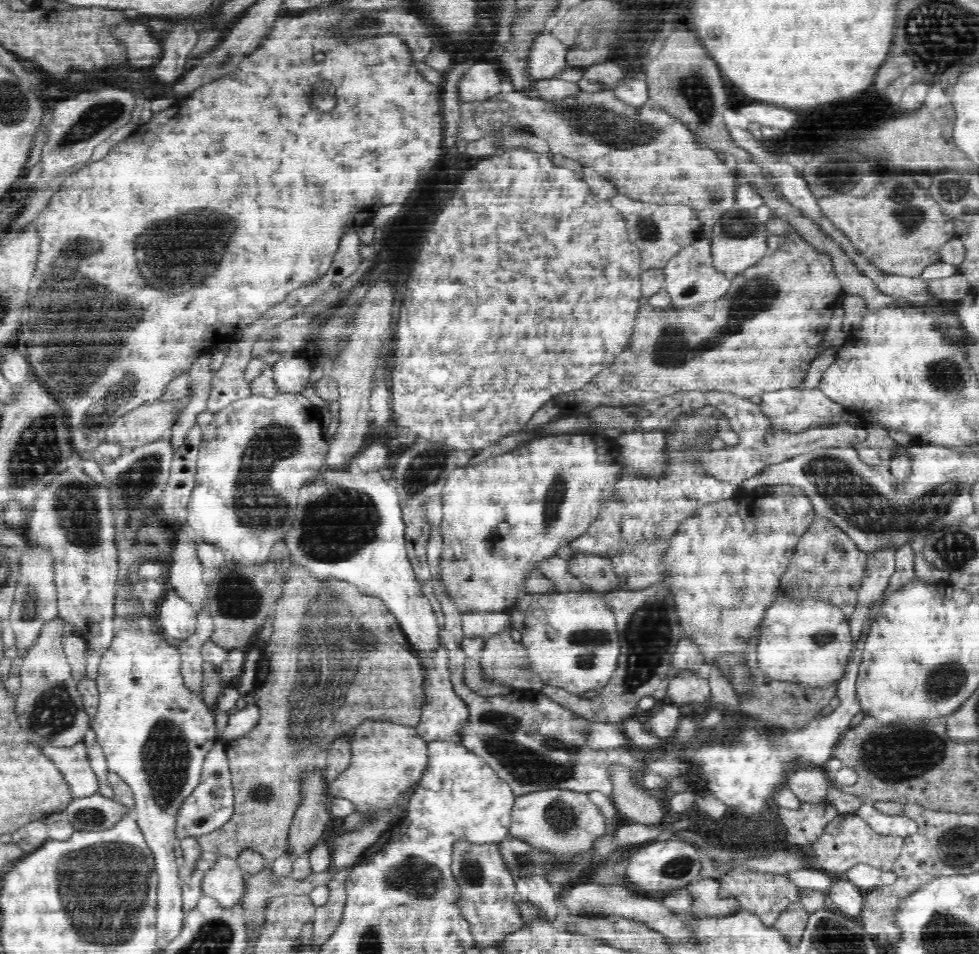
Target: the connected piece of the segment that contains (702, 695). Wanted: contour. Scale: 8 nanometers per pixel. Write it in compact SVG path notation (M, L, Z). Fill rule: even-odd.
M674 669L668 674L669 689L666 700L674 704L704 703L709 700L709 678L702 677L694 669Z

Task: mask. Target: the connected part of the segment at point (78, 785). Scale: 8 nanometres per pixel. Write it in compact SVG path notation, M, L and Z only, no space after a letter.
M84 743L68 748L46 747L42 753L62 774L73 799L88 797L99 792L96 775L91 769Z

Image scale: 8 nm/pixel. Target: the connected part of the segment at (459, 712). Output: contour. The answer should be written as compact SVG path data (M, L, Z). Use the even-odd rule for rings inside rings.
M442 646L439 650L436 660L428 660L428 658L422 657L422 661L426 661L428 675L430 675L430 684L426 688L430 701L423 708L421 722L415 727L415 730L417 736L420 736L424 741L425 746L436 741L463 746L464 730L470 724L470 709L466 701L456 694L456 690L451 684L446 649Z

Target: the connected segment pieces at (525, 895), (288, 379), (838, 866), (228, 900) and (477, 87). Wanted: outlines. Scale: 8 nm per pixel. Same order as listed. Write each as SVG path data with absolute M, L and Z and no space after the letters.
M527 873L515 879L515 891L523 902L542 908L542 919L552 923L557 917L554 898L557 891L539 874Z
M298 353L282 355L280 360L271 366L273 370L273 381L282 392L302 393L310 386L317 372L312 369L312 365L306 361L305 357L300 357Z
M853 814L836 815L826 824L822 834L811 844L812 854L816 856L816 862L810 869L828 870L828 872L844 872L848 867L854 866L856 862L867 862L872 866L881 868L883 872L892 870L895 860L900 854L904 837L876 832L864 819Z
M222 854L202 874L202 892L217 898L223 907L230 907L245 894L244 873L237 859Z
M491 58L472 62L456 82L456 99L460 103L493 99L500 91L500 79Z

